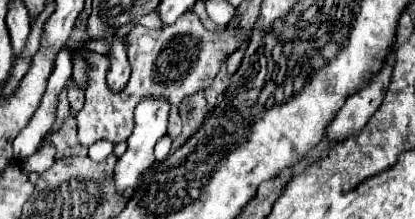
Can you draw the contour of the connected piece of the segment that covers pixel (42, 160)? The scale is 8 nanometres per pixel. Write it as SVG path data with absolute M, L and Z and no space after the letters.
M48 138L40 144L40 148L28 156L24 162L22 162L22 168L28 170L28 172L38 172L42 174L48 166L54 164L54 156L56 156L56 148L48 142Z

